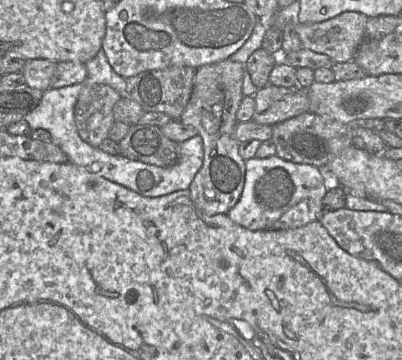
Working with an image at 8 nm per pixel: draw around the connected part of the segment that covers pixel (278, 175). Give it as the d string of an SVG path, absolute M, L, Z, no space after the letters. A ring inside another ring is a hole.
M277 155L245 161L243 192L237 204L227 213L236 224L252 230L289 230L319 220L322 200L329 188L329 177L323 169L309 164L286 161Z

